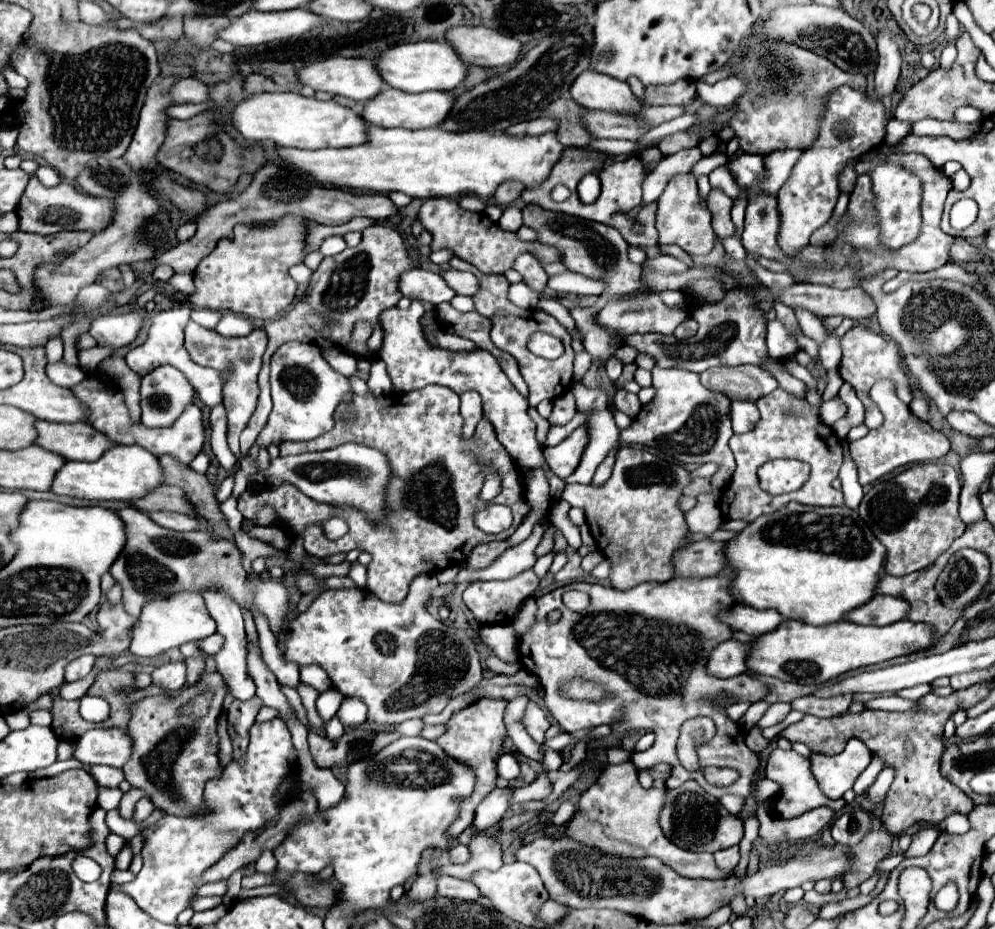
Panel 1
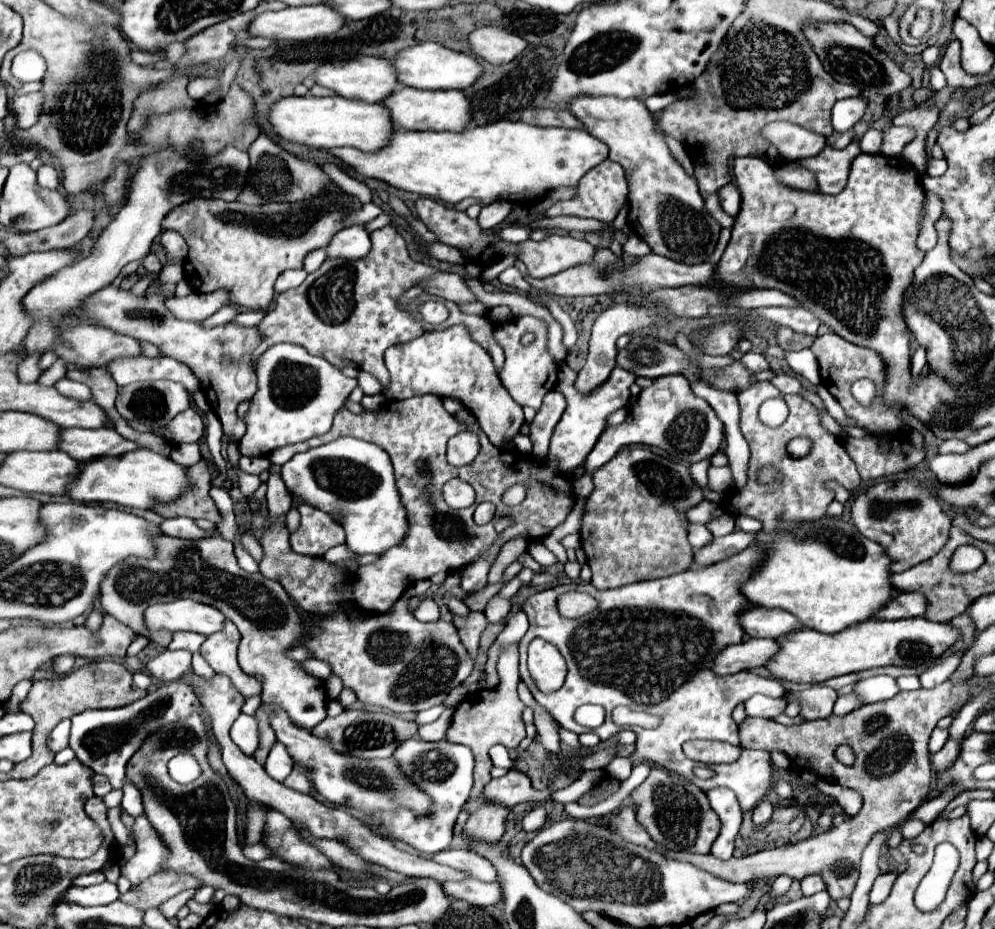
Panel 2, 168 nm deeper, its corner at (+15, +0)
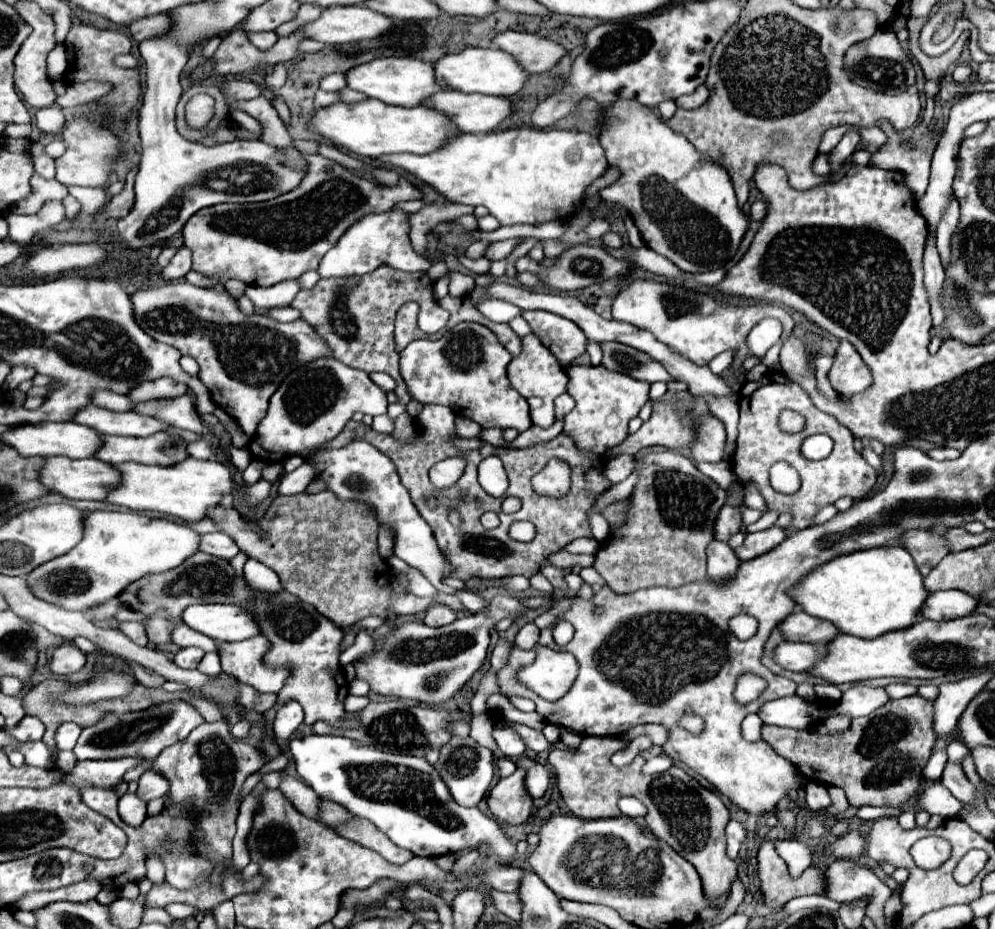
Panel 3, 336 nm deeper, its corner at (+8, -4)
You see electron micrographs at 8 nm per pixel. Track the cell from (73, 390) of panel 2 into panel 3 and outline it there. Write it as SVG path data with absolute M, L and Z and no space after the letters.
M97 390L95 392L95 398L93 398L93 404L97 406L103 406L107 410L117 410L117 412L129 412L133 410L133 402L129 396L121 396L121 394L111 394L107 390Z

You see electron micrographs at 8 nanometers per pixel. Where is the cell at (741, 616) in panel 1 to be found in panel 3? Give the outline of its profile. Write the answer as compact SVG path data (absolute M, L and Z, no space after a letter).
M795 610L795 614L787 616L779 628L791 642L831 642L841 634L831 622L813 618L803 610Z

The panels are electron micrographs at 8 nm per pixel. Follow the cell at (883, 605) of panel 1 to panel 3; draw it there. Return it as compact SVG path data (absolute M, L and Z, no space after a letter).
M963 590L933 592L923 606L923 618L929 620L951 620L959 616L969 616L979 606L979 600Z

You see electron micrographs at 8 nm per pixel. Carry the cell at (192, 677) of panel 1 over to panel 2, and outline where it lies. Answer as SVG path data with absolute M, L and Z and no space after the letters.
M178 678L124 708L86 710L82 714L76 714L72 718L70 748L74 750L76 758L84 766L88 766L90 770L96 770L98 774L108 776L112 788L120 790L126 782L124 766L128 758L136 752L136 748L140 748L140 742L144 742L144 738L154 730L158 730L160 726L186 718L192 712L198 712L198 700L192 694L190 684L184 678Z

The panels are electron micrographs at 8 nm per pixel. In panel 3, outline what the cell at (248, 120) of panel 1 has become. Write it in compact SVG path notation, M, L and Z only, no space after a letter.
M371 98L357 104L337 102L329 108L321 108L311 120L311 128L315 128L323 138L331 140L335 146L367 158L377 158L383 154L399 154L399 152L429 154L443 148L453 136L461 134L461 130L441 110L427 106L417 106L417 108L389 106L385 102Z

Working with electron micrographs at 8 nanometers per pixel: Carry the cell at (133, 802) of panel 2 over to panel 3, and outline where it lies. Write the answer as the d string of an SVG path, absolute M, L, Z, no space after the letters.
M147 770L147 772L139 778L139 790L137 790L137 794L139 794L145 802L163 796L167 790L169 790L169 780L167 780L163 774L159 774L157 770Z

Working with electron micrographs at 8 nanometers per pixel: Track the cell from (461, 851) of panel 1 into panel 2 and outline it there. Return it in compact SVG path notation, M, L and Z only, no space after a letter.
M442 850L440 854L434 854L432 860L452 866L456 870L464 870L472 874L472 878L478 878L482 882L496 880L496 868L486 858L482 858L472 850Z

